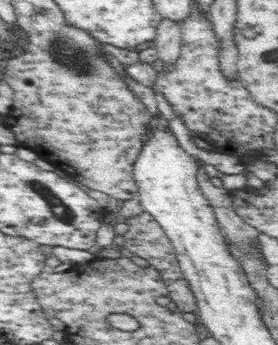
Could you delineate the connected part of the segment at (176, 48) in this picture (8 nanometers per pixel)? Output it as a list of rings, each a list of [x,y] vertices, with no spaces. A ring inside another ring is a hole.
[[[165,17],[160,18],[154,42],[159,60],[163,61],[163,66],[172,67],[180,59],[181,41],[180,23]]]

